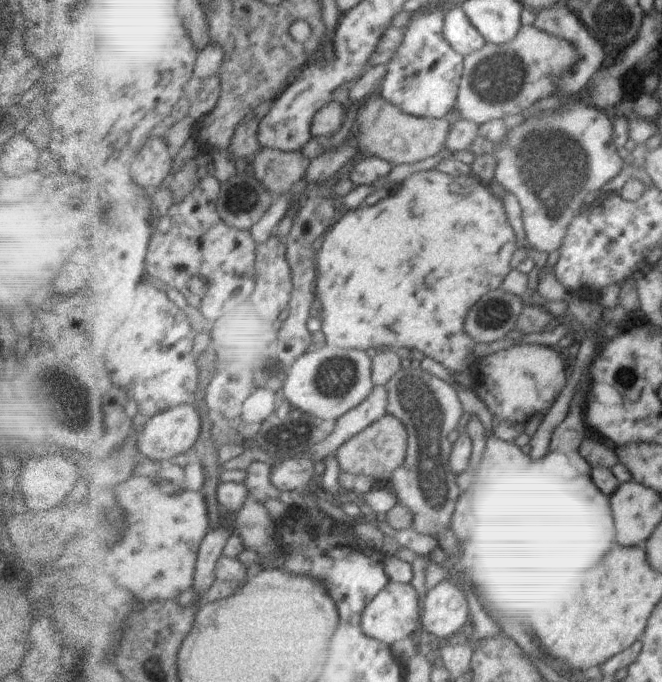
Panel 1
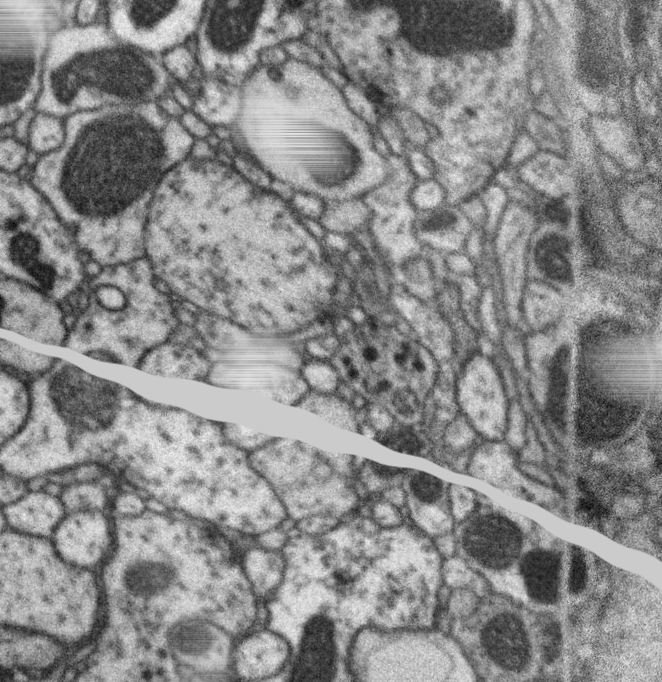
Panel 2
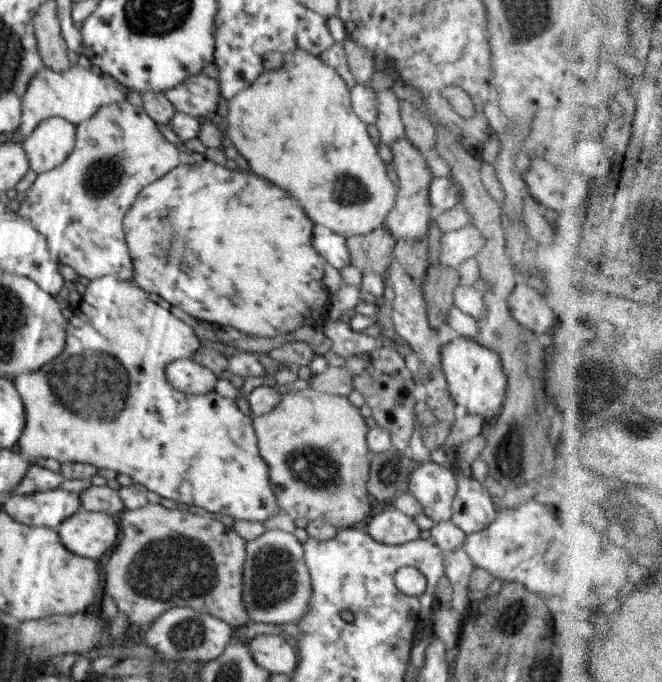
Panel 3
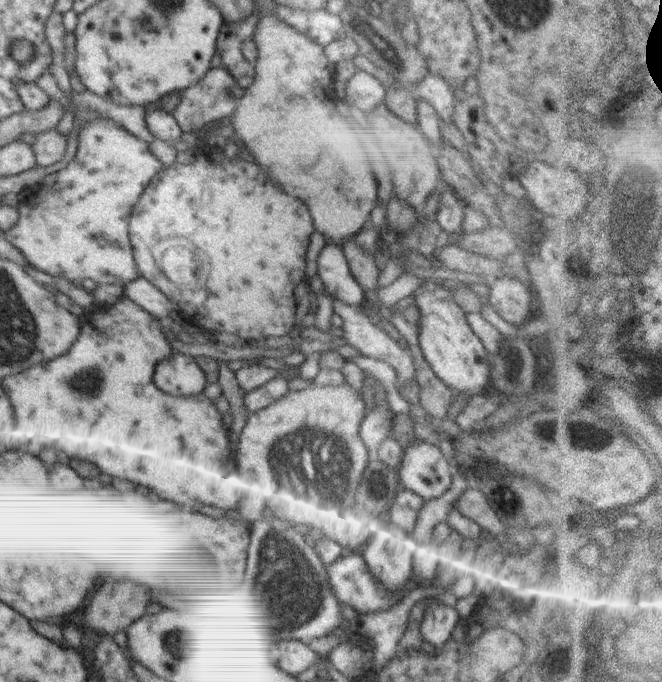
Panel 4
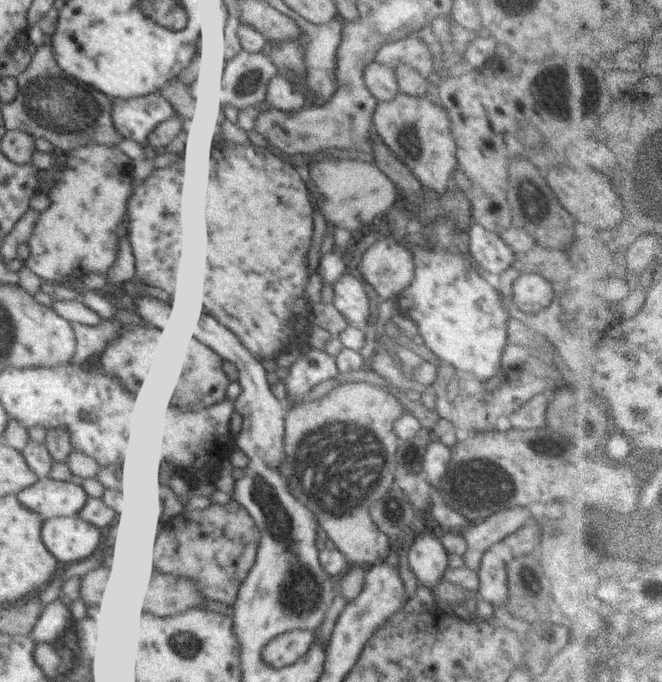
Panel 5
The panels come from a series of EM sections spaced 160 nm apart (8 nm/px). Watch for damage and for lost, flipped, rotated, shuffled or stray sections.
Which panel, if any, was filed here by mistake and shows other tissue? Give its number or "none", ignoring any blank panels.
none

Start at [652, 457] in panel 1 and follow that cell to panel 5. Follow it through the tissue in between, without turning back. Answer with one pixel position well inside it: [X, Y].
[102, 420]

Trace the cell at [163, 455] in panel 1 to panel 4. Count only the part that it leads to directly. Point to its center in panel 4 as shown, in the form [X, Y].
[455, 353]

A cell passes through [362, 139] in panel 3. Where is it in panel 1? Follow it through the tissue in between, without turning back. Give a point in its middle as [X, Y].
[382, 131]

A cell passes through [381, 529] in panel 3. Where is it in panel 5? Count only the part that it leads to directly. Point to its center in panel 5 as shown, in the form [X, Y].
[384, 594]

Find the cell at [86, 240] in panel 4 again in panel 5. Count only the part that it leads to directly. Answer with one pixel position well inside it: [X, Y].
[76, 236]

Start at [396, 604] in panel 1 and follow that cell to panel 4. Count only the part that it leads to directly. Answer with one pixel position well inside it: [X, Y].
[295, 657]

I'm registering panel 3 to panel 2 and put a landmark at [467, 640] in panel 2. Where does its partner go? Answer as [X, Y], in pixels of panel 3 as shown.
[469, 635]

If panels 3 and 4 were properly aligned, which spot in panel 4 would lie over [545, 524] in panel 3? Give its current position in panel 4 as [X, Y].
[538, 522]

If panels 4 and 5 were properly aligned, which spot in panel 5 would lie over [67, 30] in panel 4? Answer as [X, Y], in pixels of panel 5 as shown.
[53, 29]

